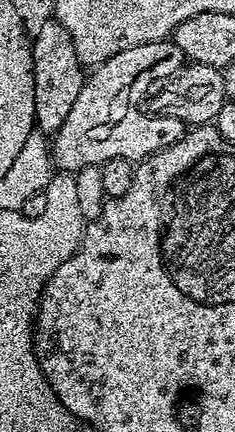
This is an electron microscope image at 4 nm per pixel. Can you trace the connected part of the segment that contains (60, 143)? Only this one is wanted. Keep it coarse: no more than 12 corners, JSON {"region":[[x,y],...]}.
{"region":[[171,38],[131,46],[86,75],[51,140],[52,163],[76,173],[101,165],[91,100],[107,106],[109,80],[160,85],[186,63]]}

